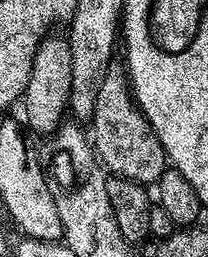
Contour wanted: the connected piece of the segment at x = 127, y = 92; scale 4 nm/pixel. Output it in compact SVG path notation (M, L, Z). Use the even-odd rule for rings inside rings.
M122 67L108 68L105 78L99 83L97 102L89 124L96 157L112 177L132 180L144 186L158 185L161 174L169 168L167 152L161 146L153 126L139 109L139 103L131 93L131 82Z

